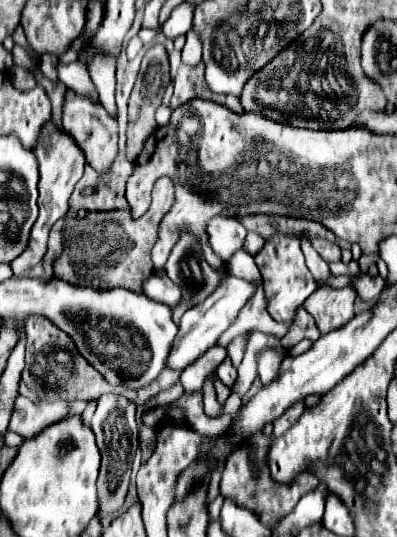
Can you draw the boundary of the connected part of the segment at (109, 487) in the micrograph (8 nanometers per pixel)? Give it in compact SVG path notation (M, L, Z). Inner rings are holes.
M104 395L98 399L98 407L92 417L92 431L96 435L96 443L102 455L98 475L98 513L96 513L98 519L102 519L112 511L120 511L124 505L130 481L130 467L138 449L138 427L134 423L134 417L136 417L136 403L124 395ZM112 411L122 411L128 423L108 423L108 413Z

